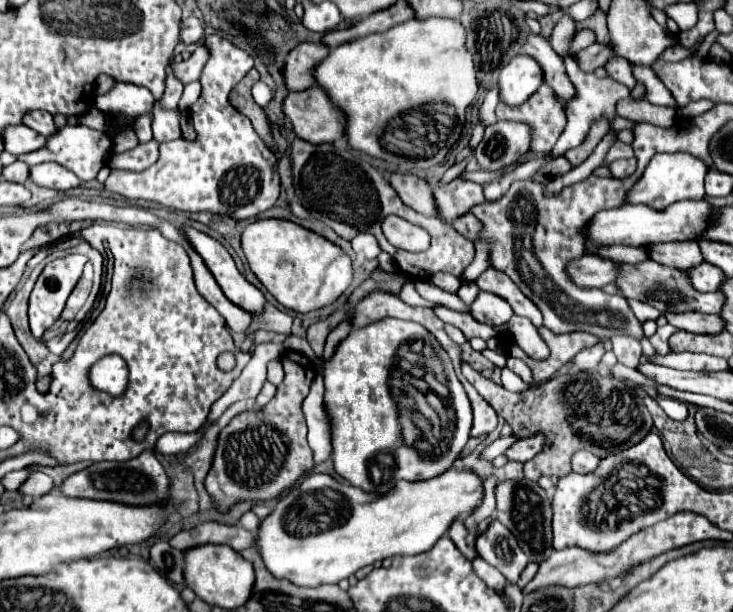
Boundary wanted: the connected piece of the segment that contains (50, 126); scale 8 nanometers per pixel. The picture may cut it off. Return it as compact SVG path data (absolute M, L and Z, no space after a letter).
M30 110L30 112L26 112L26 114L22 116L22 122L24 122L26 126L30 126L32 130L40 132L40 134L46 136L46 138L56 132L56 126L54 126L54 122L52 122L52 114L50 114L50 112Z

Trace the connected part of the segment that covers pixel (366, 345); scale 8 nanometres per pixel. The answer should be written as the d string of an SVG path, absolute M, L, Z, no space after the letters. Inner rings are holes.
M386 318L372 322L370 326L352 330L334 350L334 354L326 360L316 360L322 366L324 384L326 384L326 408L332 416L332 460L334 470L346 478L352 486L358 486L366 492L388 492L398 480L428 480L444 470L448 470L454 460L460 456L462 448L470 438L472 428L472 406L464 392L464 386L454 374L452 362L446 350L438 344L438 340L418 322ZM412 340L428 340L428 344L436 350L438 358L446 364L448 388L450 394L456 394L456 434L450 440L450 446L440 456L424 454L412 446L406 446L404 438L400 436L400 416L396 400L390 392L388 378L392 372L394 356L400 344ZM386 454L388 458L382 458Z

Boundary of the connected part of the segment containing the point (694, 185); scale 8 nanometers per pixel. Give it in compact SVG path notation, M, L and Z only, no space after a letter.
M684 152L676 154L656 154L646 166L640 180L626 192L626 204L646 204L654 210L664 210L666 206L680 200L702 200L704 198L704 176L708 168Z

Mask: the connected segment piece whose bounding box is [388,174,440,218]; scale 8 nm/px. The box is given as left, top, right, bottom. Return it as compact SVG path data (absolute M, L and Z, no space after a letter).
M390 174L388 180L394 188L398 188L398 196L402 198L402 202L406 206L410 206L412 210L416 210L424 216L440 218L438 206L434 200L434 192L426 180L414 176L414 174Z

